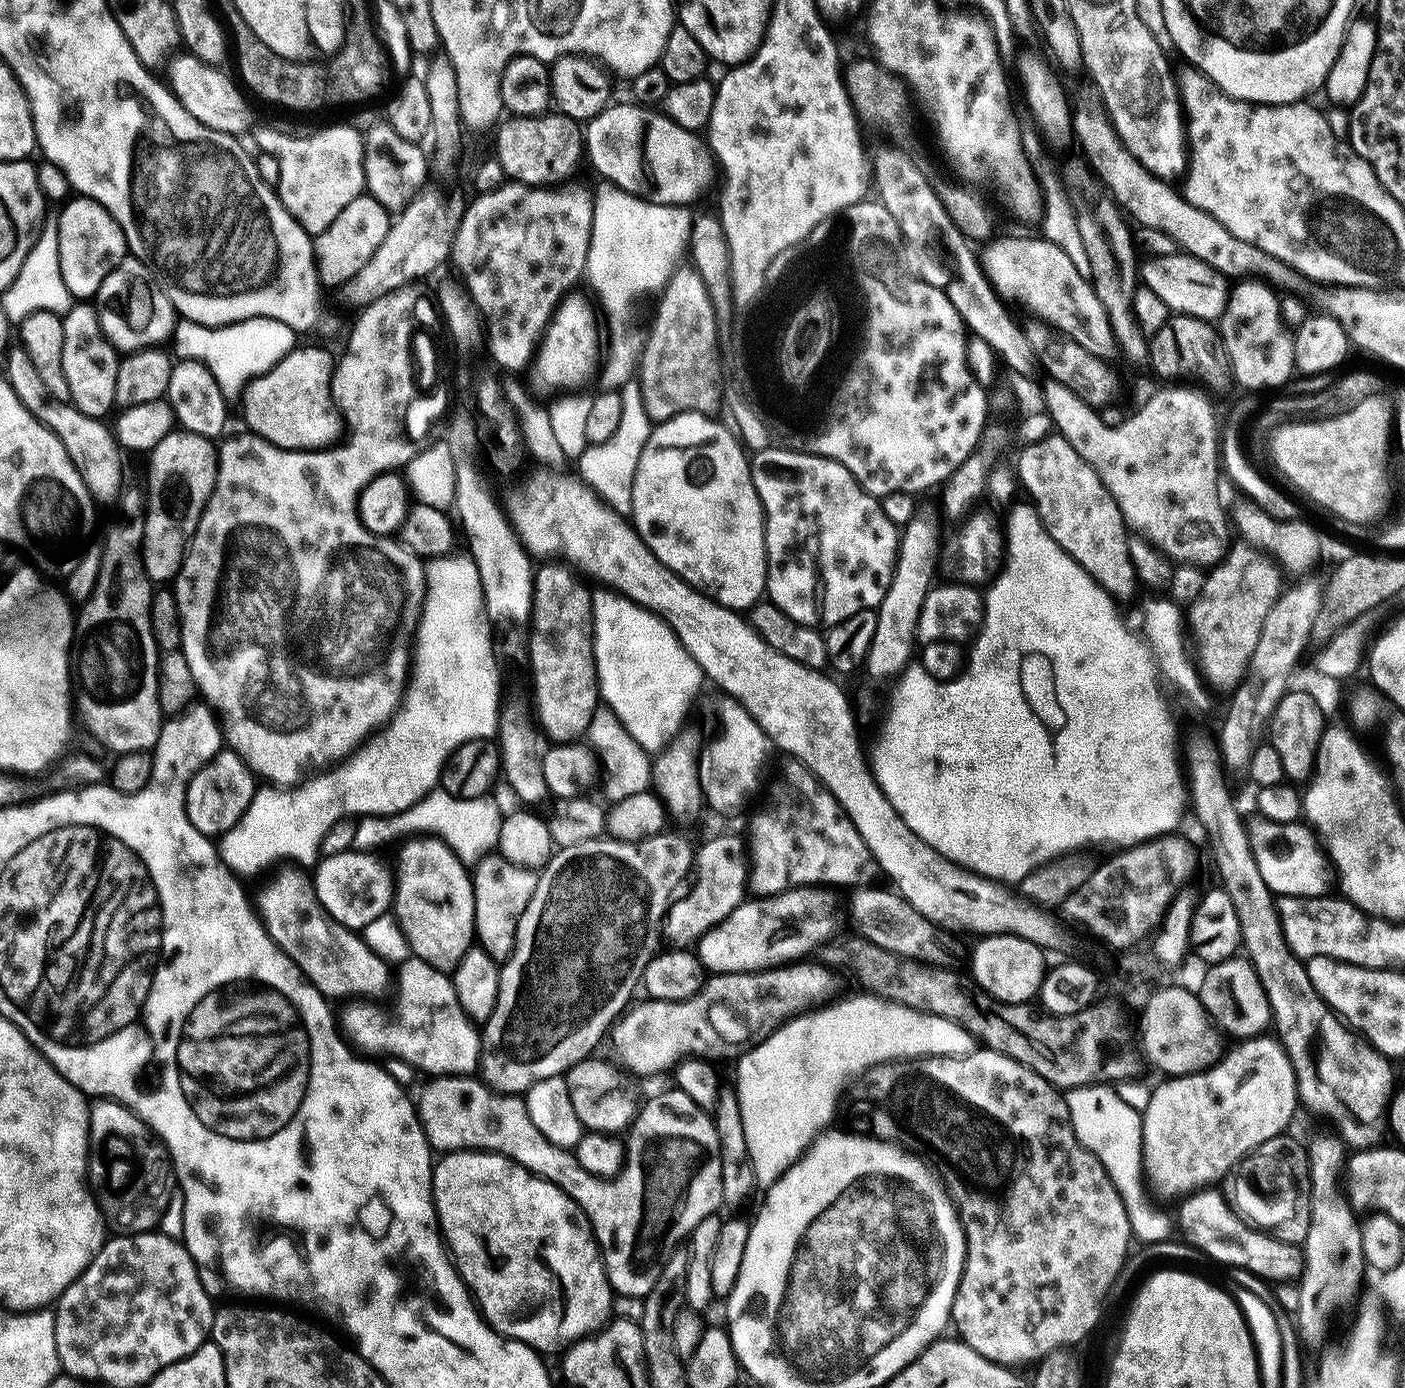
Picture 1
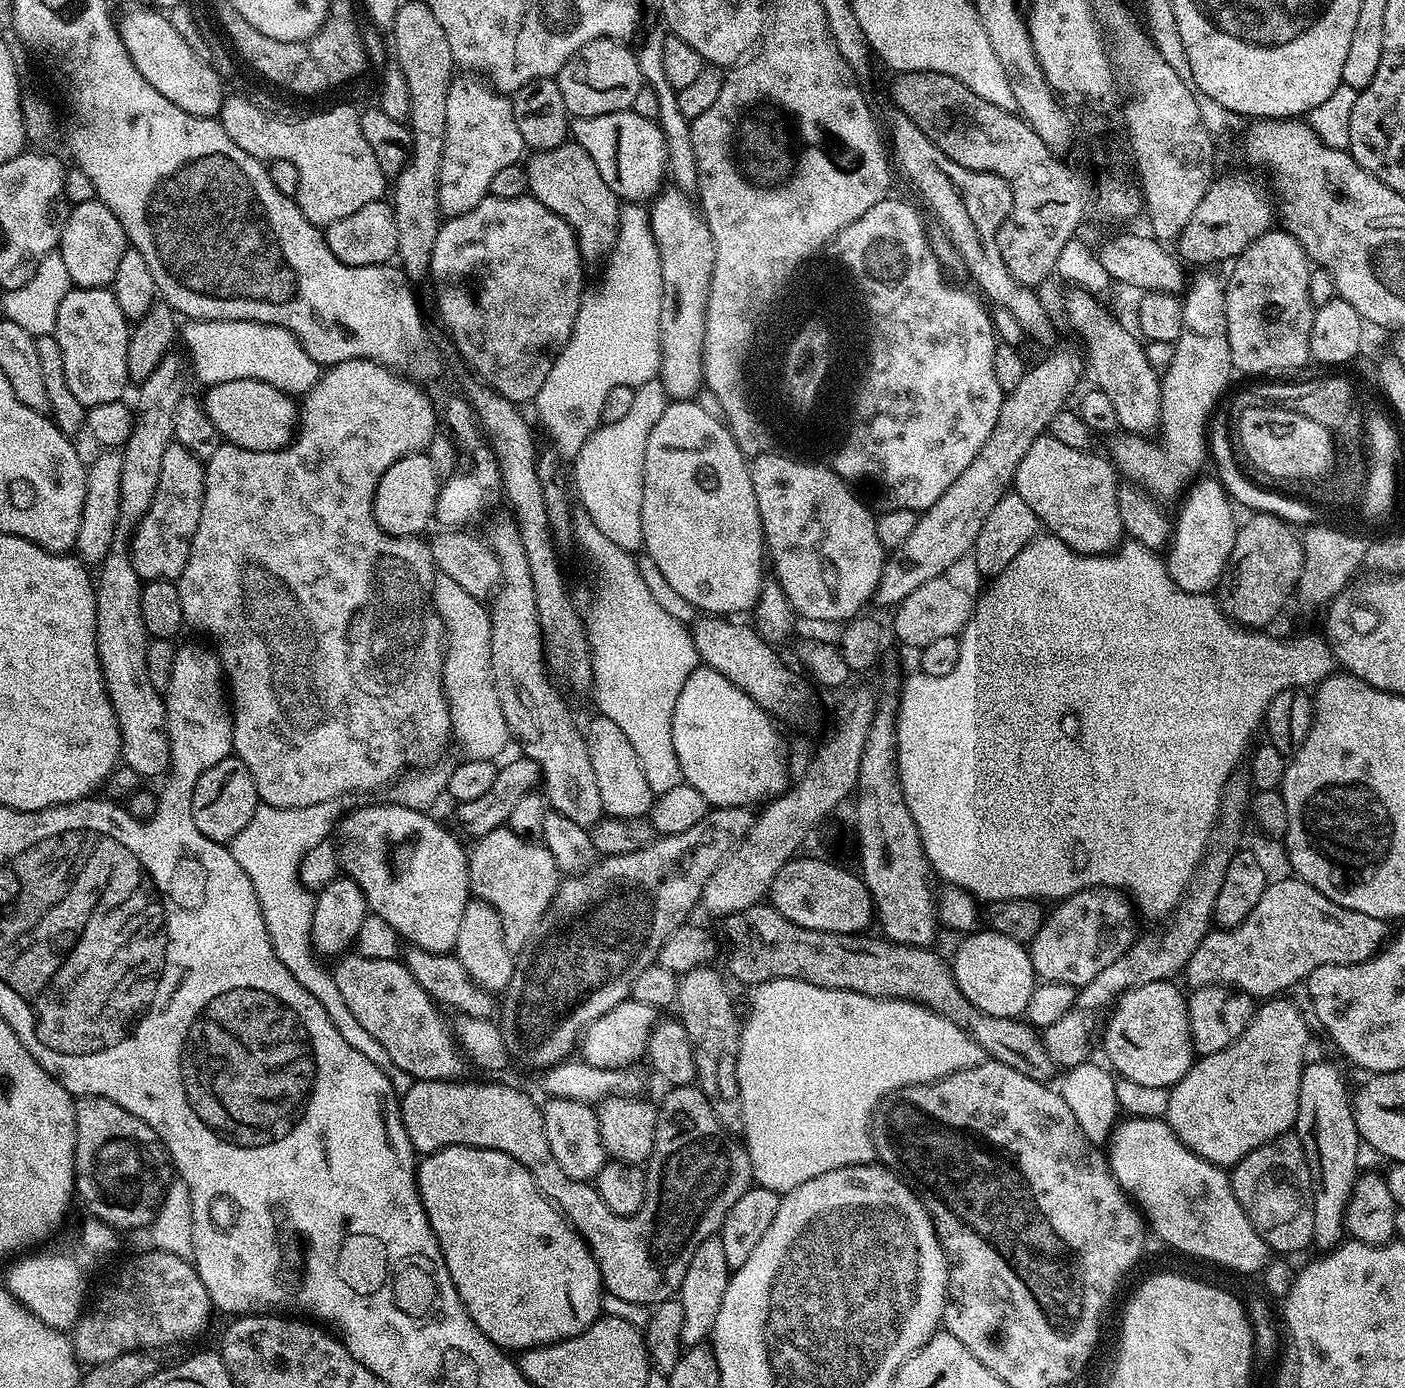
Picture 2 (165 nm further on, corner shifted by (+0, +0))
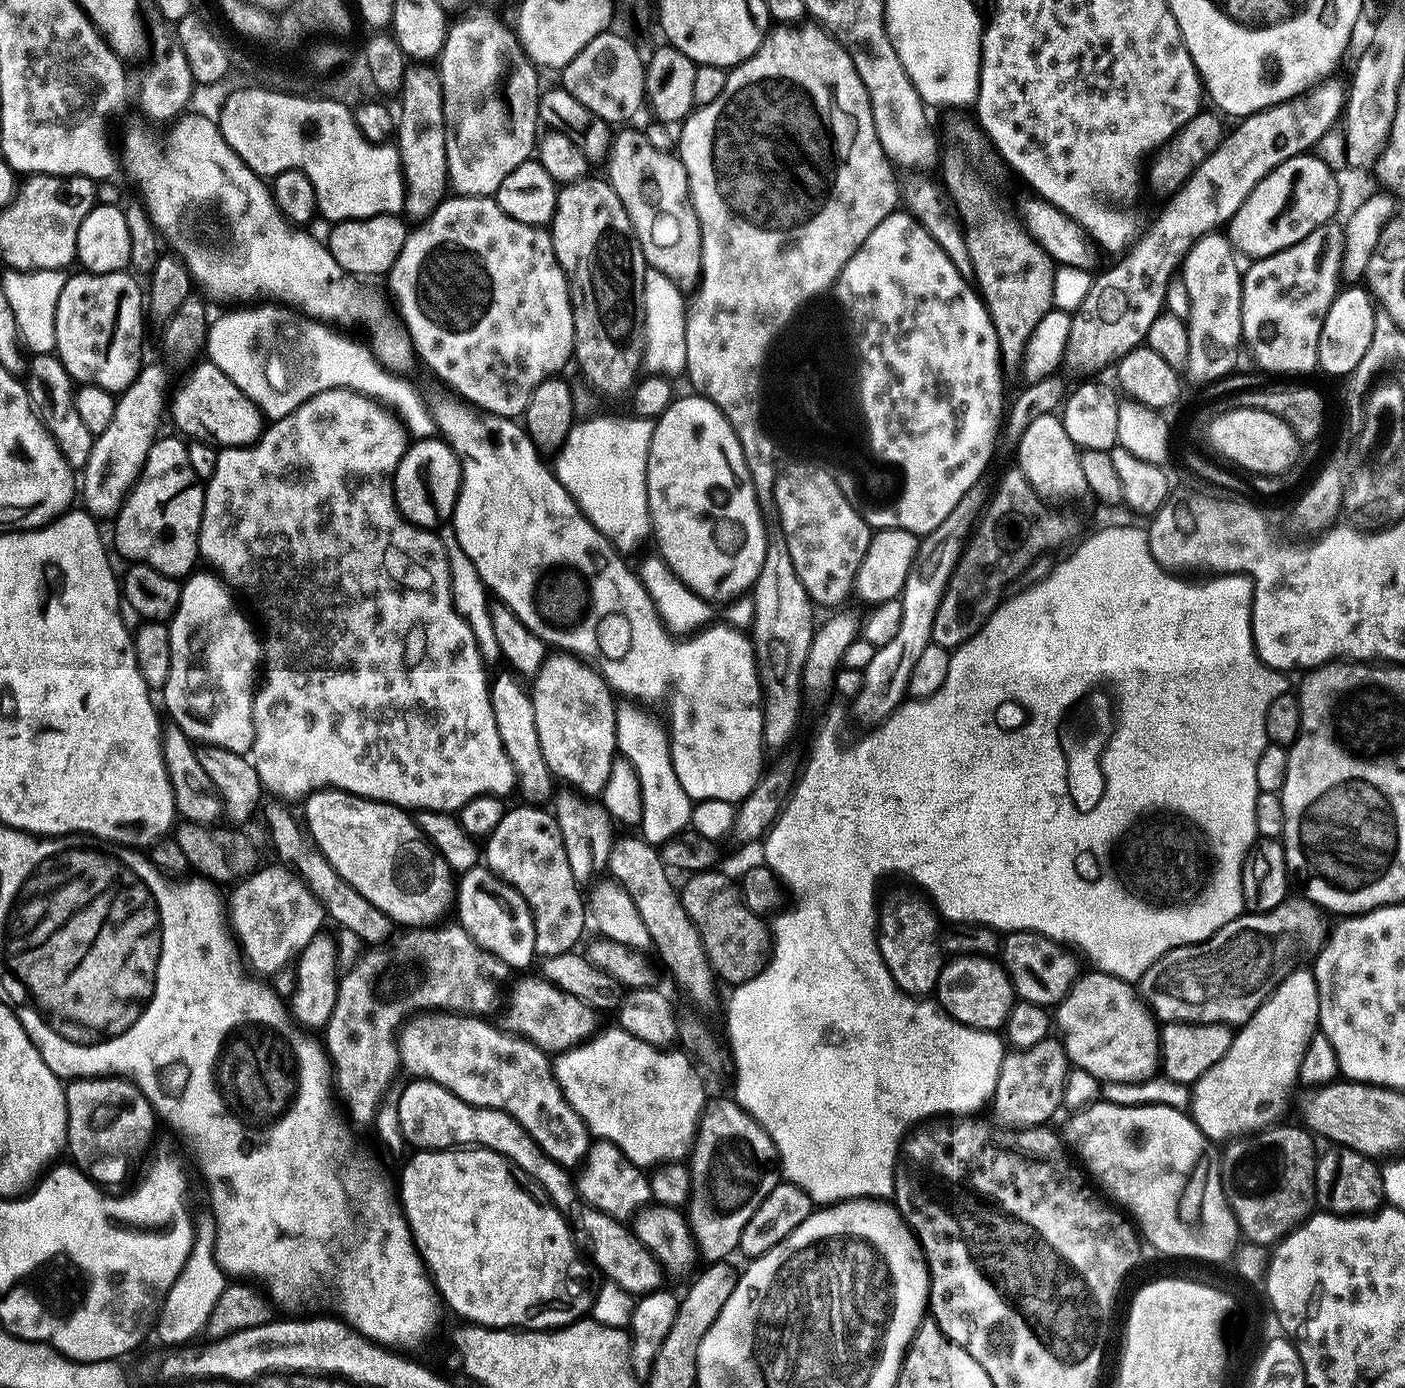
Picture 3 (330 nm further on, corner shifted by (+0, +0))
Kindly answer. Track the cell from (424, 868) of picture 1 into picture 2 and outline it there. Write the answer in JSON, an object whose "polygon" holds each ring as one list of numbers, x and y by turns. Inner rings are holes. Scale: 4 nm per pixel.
{"polygon":[[391,802,368,804,365,808,345,811,334,829,338,845,339,867,362,890,368,911,380,916,396,931,401,941,424,951,451,953,458,942,458,926,462,926,462,910,470,899,468,886,468,852,442,825,431,820,428,812,410,810]]}

